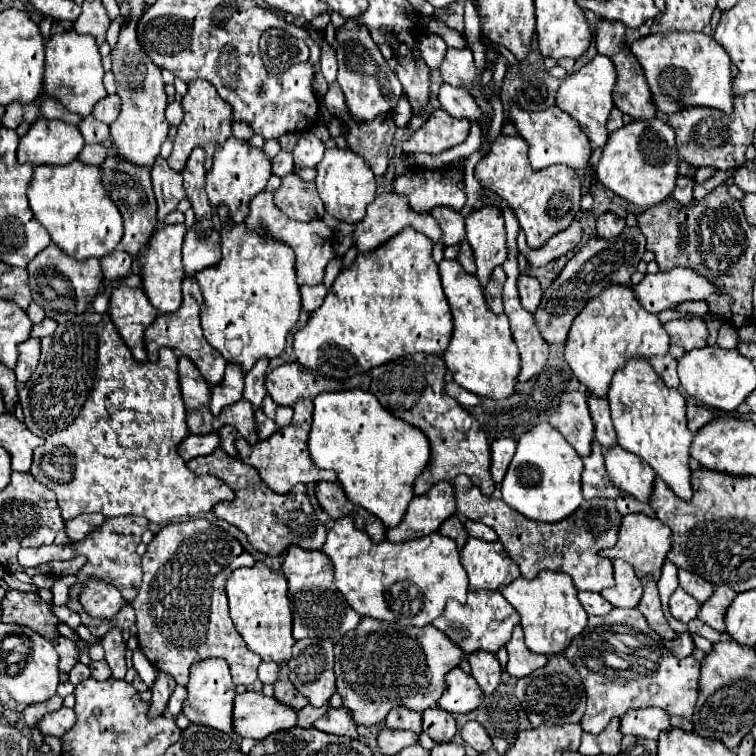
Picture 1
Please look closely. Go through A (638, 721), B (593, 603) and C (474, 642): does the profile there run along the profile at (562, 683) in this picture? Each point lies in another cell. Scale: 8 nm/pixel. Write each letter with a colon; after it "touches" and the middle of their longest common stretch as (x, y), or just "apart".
A: apart
B: apart
C: apart

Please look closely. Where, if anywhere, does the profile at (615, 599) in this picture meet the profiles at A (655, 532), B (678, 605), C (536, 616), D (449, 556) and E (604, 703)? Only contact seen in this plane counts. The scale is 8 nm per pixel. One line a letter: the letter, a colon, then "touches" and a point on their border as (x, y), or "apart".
A: touches (631, 565)
B: apart
C: apart
D: apart
E: touches (625, 608)

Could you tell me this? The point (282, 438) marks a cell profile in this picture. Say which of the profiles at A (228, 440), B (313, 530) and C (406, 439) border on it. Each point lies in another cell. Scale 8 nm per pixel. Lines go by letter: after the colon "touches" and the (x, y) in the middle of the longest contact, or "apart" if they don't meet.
A: touches (236, 447)
B: touches (264, 481)
C: touches (308, 446)

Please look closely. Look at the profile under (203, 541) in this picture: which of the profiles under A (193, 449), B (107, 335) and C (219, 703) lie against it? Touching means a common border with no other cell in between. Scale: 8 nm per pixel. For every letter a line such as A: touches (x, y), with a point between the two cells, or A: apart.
A: apart
B: touches (177, 521)
C: touches (209, 658)

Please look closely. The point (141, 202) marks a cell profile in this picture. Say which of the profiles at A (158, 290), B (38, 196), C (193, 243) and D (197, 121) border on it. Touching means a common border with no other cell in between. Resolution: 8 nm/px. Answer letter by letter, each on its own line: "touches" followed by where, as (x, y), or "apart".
A: touches (147, 242)
B: touches (114, 203)
C: apart
D: apart

